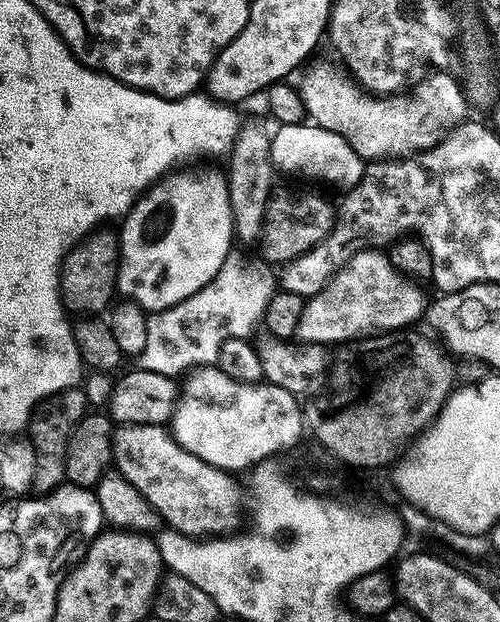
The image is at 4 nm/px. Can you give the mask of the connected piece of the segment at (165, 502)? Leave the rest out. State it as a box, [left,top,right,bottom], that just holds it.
[112,425,243,539]

